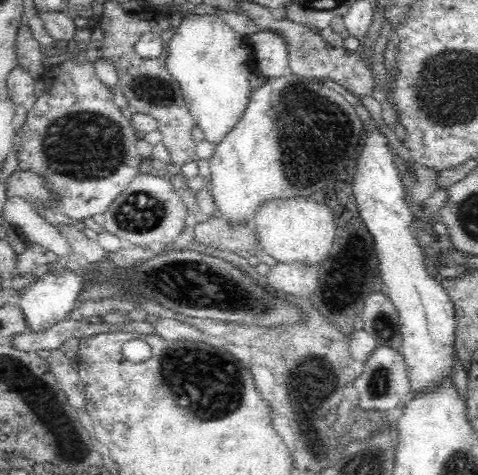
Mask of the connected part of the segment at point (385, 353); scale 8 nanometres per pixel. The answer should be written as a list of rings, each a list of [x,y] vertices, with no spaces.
[[[377,344],[372,354],[366,358],[362,373],[352,383],[358,391],[358,406],[362,410],[380,410],[392,414],[398,402],[406,401],[410,396],[410,379],[406,372],[404,357],[401,351],[390,346]]]

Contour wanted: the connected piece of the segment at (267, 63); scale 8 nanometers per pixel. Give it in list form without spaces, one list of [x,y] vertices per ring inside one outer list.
[[[262,30],[252,35],[250,40],[258,69],[265,78],[280,78],[289,72],[290,54],[281,34],[273,30]]]

